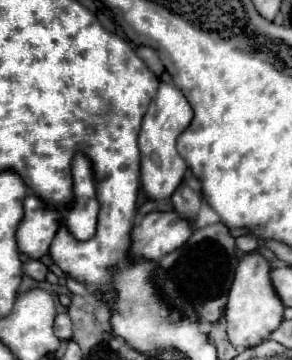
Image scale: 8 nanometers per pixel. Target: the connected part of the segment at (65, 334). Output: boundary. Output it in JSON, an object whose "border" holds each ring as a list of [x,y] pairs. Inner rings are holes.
{"border":[[[60,312],[56,316],[56,322],[54,322],[54,328],[56,328],[56,336],[60,340],[70,340],[72,338],[72,322],[70,322],[70,316],[66,312]]]}

